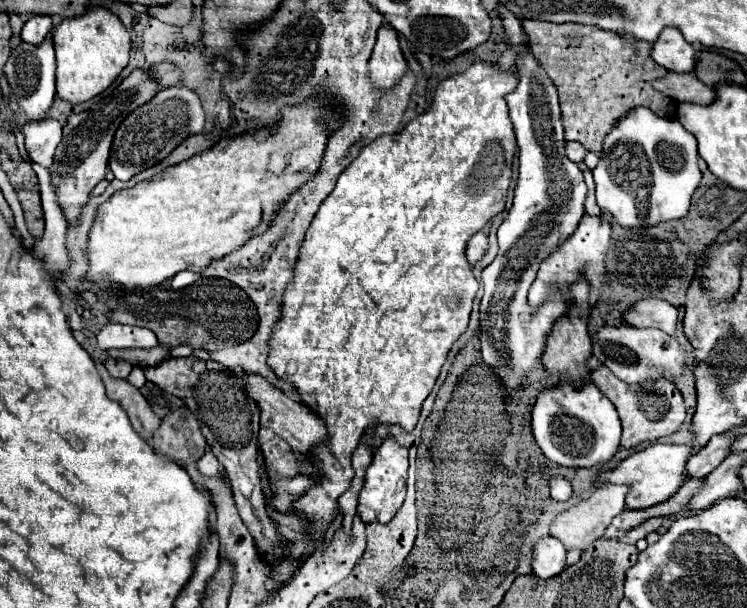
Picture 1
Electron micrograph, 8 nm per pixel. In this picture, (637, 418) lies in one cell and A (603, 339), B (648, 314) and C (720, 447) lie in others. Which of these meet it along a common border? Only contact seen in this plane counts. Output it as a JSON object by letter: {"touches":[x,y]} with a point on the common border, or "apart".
{"A":{"touches":[634,382]},"B":"apart","C":"apart"}

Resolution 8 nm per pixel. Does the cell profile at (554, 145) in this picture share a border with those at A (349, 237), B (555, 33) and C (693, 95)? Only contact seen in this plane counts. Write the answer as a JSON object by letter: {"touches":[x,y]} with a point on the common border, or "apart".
{"A":{"touches":[508,109]},"B":{"touches":[548,77]},"C":"apart"}

